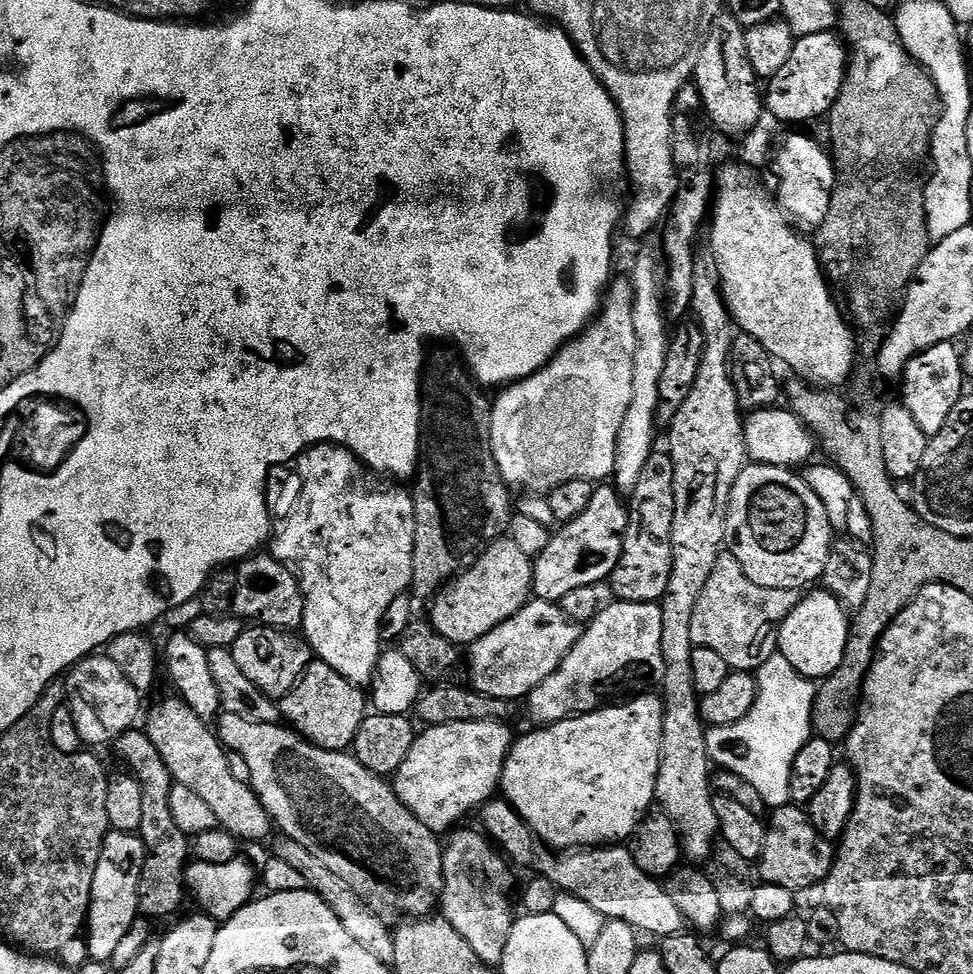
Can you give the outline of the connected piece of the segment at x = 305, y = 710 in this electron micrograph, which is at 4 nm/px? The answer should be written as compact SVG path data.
M318 658L313 659L304 671L300 681L279 701L283 723L298 736L303 736L311 744L331 752L342 752L351 749L356 740L358 726L362 726L366 709L364 696L359 687L351 684L334 666L326 666Z

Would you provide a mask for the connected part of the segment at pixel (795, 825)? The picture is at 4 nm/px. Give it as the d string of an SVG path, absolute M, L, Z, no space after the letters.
M789 802L781 808L771 809L766 820L764 850L758 861L758 876L763 883L782 886L788 892L799 894L803 888L823 885L835 860L833 841L814 830L803 807Z

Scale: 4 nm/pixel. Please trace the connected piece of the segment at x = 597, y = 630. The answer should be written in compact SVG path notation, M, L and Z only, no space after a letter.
M625 600L611 603L605 603L599 614L588 621L558 670L554 670L554 674L550 674L542 686L527 696L526 705L532 715L533 725L547 726L568 720L571 716L585 716L588 712L595 712L602 704L600 687L610 683L631 664L641 664L650 675L663 677L662 610L659 603L639 604Z

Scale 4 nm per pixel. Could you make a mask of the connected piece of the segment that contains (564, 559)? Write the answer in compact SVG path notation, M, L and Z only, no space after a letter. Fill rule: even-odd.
M597 487L594 498L590 498L590 506L586 506L586 510L582 510L582 514L578 514L578 518L567 521L561 527L564 529L553 535L550 546L546 546L546 550L540 556L535 557L532 566L532 590L535 599L559 602L562 598L566 598L566 594L570 594L570 590L578 590L581 586L594 588L603 585L603 580L605 583L611 577L620 561L628 525L628 510L629 505L626 503L625 497L617 492L615 487Z

